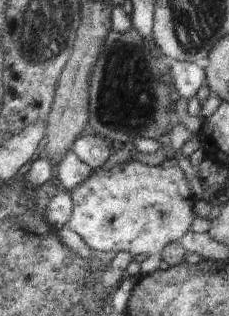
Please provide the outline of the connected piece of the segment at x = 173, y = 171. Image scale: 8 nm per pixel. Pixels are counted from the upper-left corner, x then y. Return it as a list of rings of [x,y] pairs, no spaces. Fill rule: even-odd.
[[[133,160],[117,164],[109,170],[97,169],[79,187],[71,192],[73,213],[66,227],[77,233],[91,249],[97,251],[129,252],[140,258],[162,255],[166,245],[178,242],[188,231],[194,216],[191,208],[195,201],[185,173],[175,164],[149,166]]]

